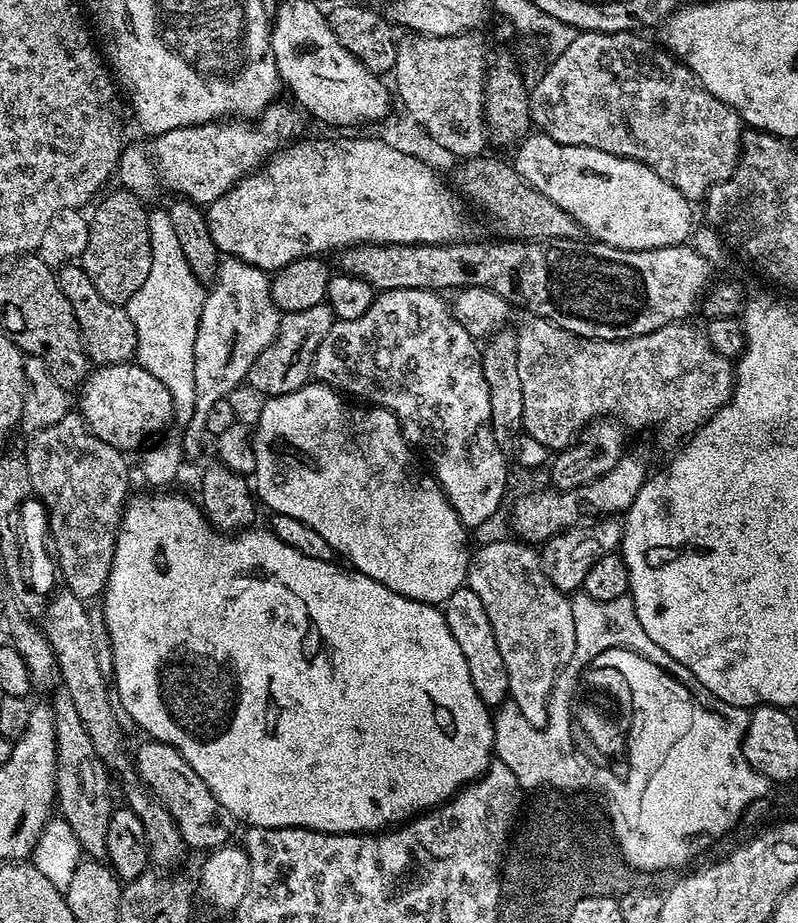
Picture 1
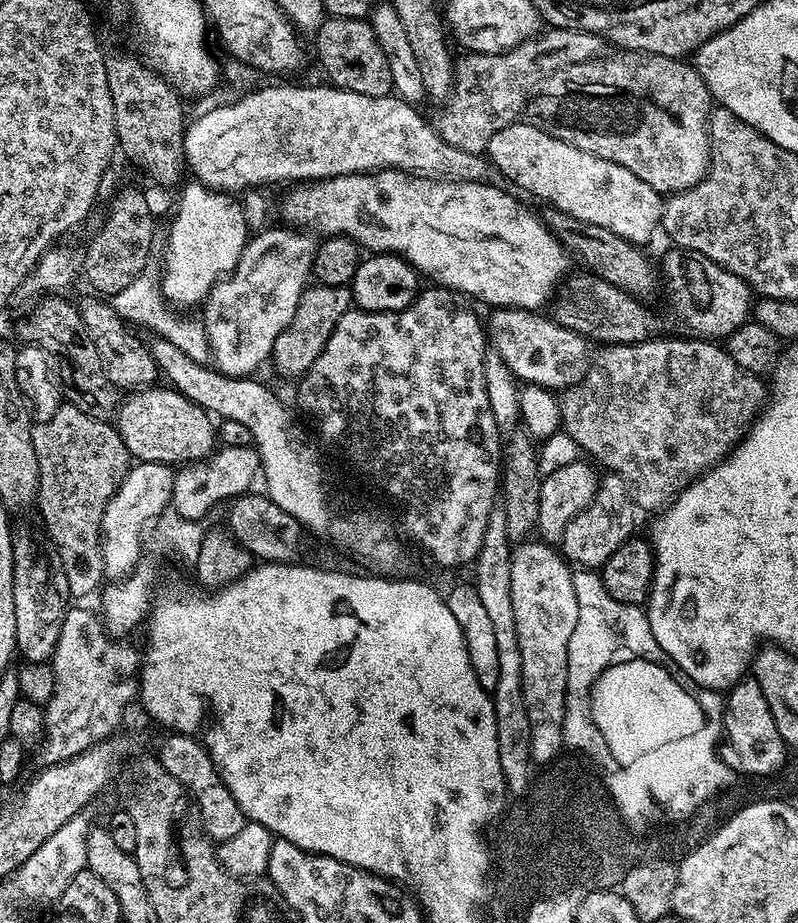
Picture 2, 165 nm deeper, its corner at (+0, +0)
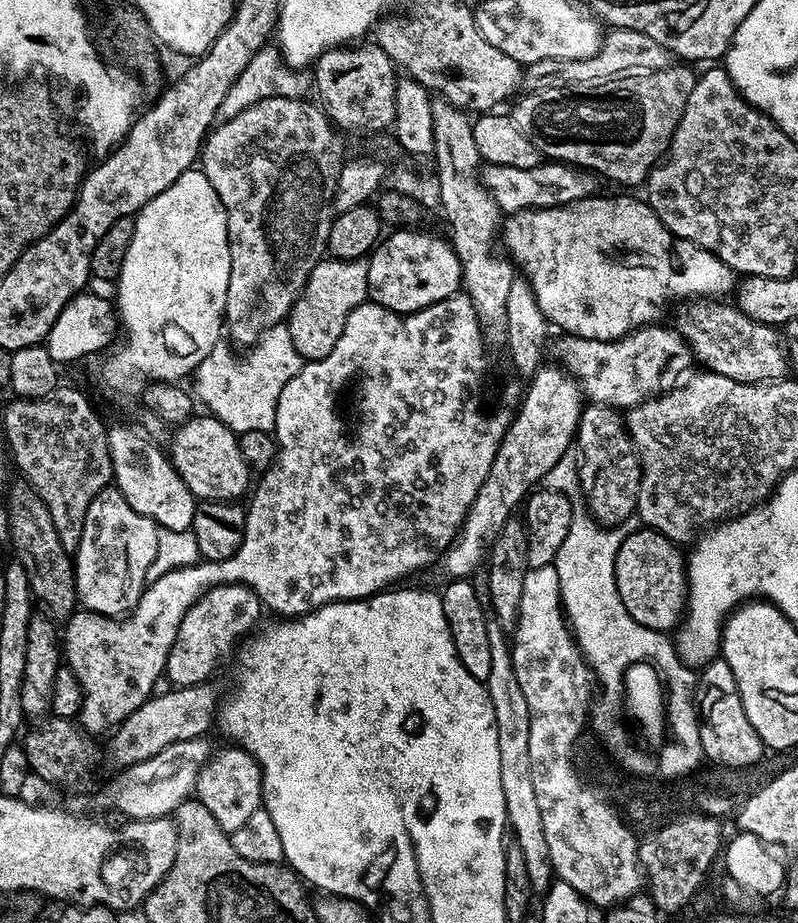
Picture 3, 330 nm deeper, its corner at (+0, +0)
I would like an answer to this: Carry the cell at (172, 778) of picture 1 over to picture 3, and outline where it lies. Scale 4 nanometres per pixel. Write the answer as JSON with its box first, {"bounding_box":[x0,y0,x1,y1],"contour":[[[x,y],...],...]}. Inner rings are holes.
{"bounding_box":[194,746,262,834],"contour":[[[239,746],[227,747],[222,749],[221,752],[219,749],[215,754],[208,757],[196,779],[194,796],[195,799],[202,802],[202,806],[206,806],[206,810],[210,810],[210,814],[214,814],[214,822],[218,822],[218,826],[222,826],[224,832],[231,834],[250,818],[250,814],[254,814],[254,810],[261,808],[262,774],[258,762],[250,752]]]}

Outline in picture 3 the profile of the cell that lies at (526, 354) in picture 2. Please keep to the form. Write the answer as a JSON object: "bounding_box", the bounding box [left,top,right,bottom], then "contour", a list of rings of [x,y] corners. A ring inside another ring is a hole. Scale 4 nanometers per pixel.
{"bounding_box":[550,326,694,410],"contour":[[[660,326],[637,328],[635,332],[630,332],[619,340],[591,340],[564,334],[559,337],[561,340],[551,341],[550,352],[552,348],[553,354],[556,355],[555,363],[579,383],[581,393],[591,403],[606,404],[617,410],[627,410],[636,404],[641,404],[644,400],[652,399],[653,396],[672,391],[685,379],[686,374],[693,371],[694,357],[687,342],[671,327],[656,327]]]}

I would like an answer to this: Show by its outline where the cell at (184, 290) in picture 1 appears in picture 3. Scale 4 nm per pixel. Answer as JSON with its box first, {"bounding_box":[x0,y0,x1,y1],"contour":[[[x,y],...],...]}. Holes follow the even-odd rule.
{"bounding_box":[194,322,302,433],"contour":[[[281,322],[270,326],[260,336],[255,344],[247,349],[248,352],[239,360],[233,349],[227,343],[221,342],[202,358],[196,368],[194,379],[194,396],[197,401],[205,404],[207,411],[212,414],[222,414],[227,428],[234,433],[246,430],[262,430],[272,432],[276,426],[276,407],[282,394],[282,386],[294,378],[302,367],[298,350],[294,350],[294,342],[290,338],[287,323]]]}

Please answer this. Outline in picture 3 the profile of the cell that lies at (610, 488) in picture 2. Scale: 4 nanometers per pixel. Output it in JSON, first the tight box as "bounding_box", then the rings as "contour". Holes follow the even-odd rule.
{"bounding_box":[574,403,640,526],"contour":[[[589,403],[581,411],[574,444],[579,453],[580,491],[587,511],[605,526],[623,525],[623,520],[635,513],[640,489],[640,458],[628,435],[625,417],[609,405]]]}

